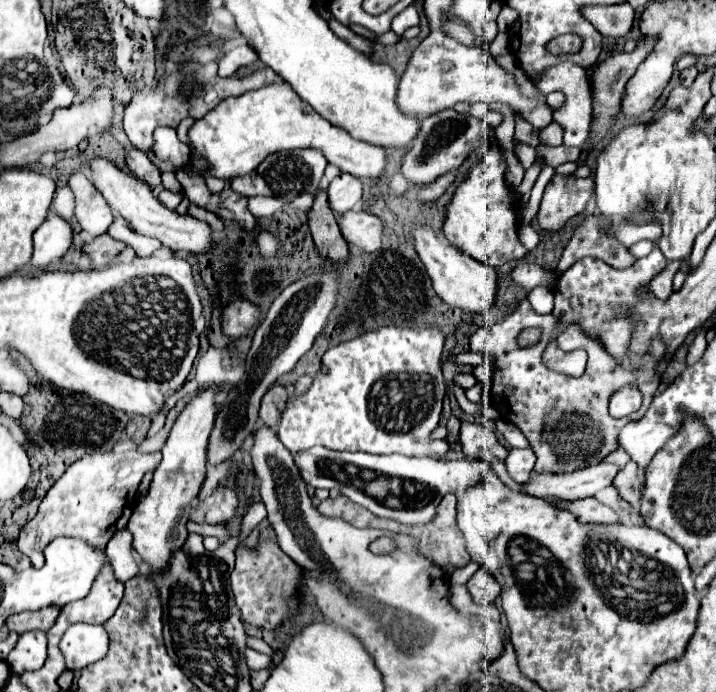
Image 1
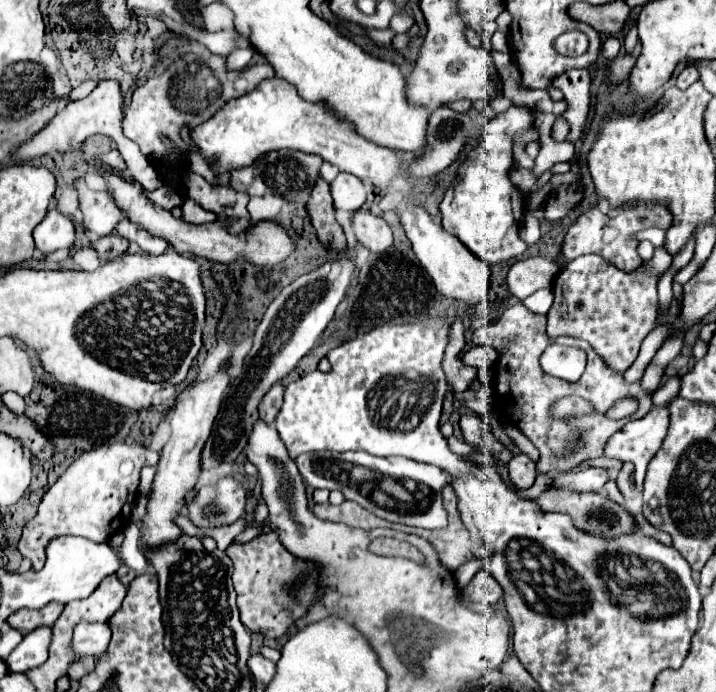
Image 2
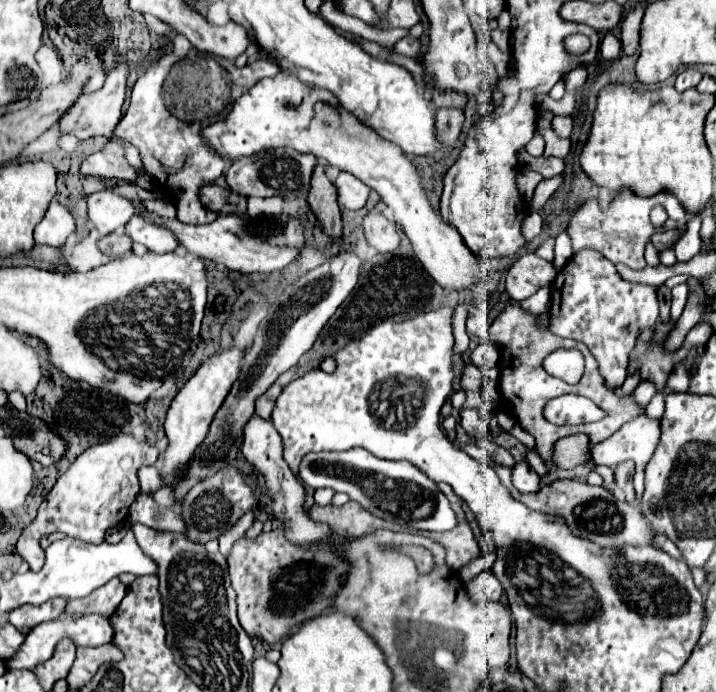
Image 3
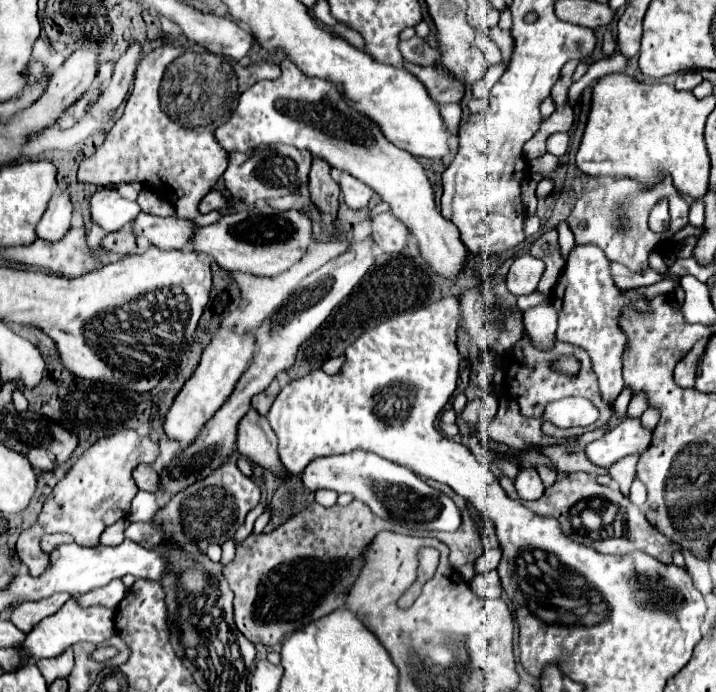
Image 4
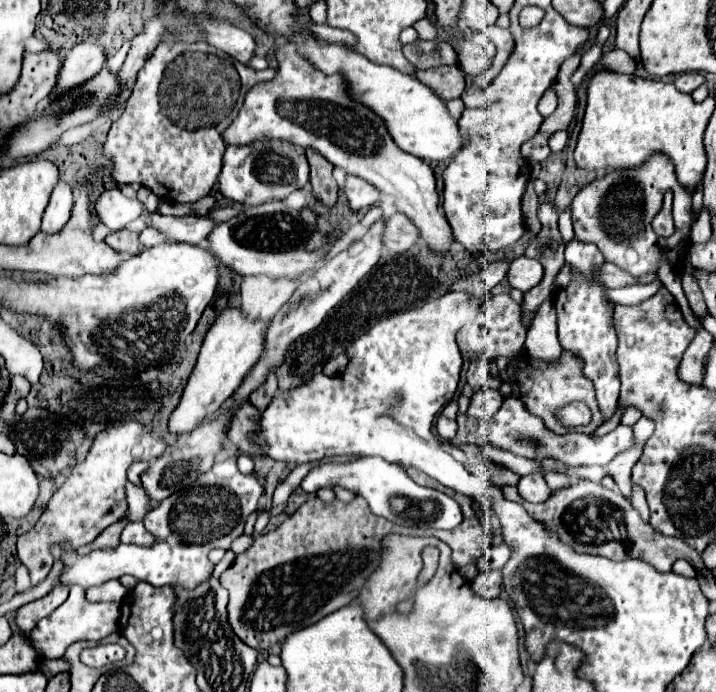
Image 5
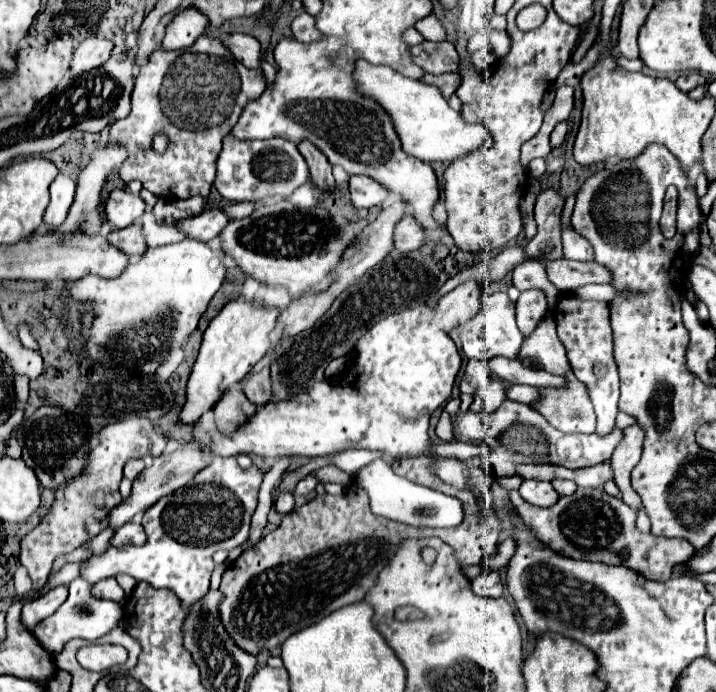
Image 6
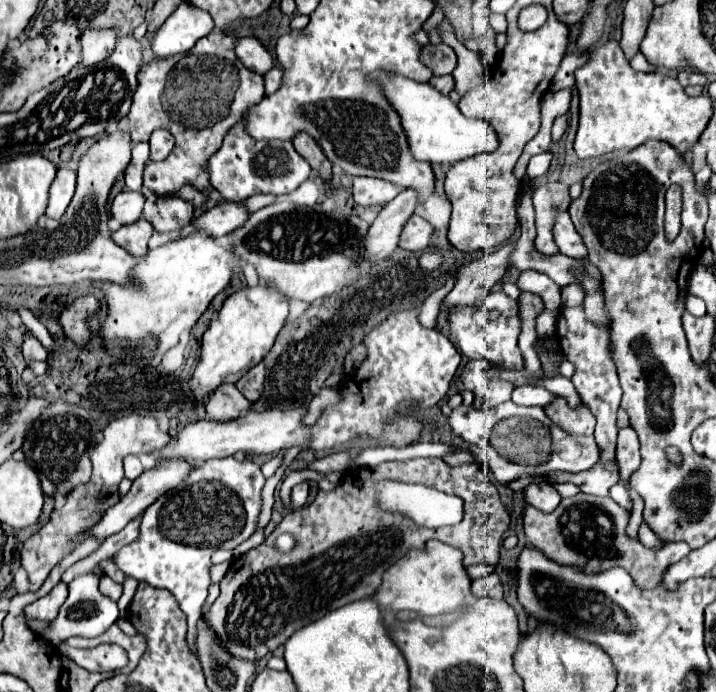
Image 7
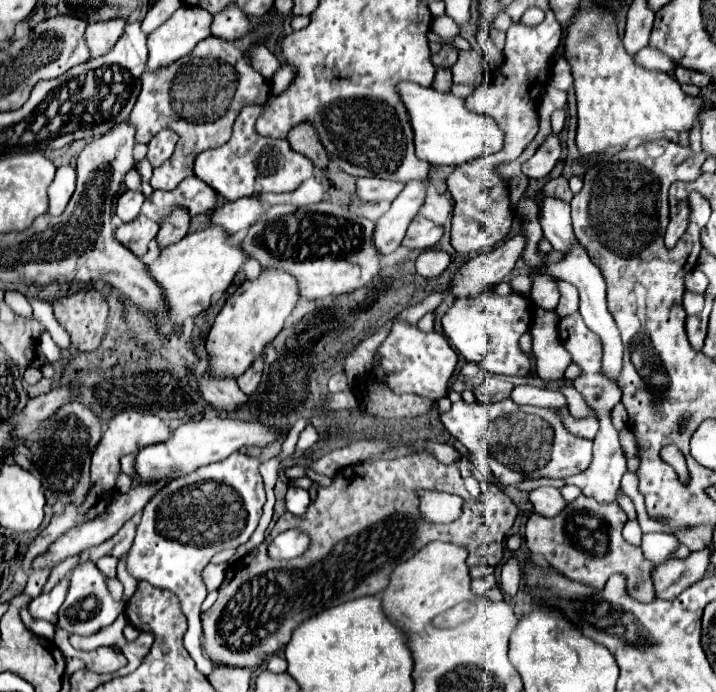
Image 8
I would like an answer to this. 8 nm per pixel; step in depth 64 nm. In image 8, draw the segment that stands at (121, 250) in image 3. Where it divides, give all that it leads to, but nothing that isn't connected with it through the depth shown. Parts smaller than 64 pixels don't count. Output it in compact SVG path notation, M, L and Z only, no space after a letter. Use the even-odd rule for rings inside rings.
M140 214L136 220L126 222L116 230L116 240L140 258L148 252L148 242L156 234L158 234L158 222Z

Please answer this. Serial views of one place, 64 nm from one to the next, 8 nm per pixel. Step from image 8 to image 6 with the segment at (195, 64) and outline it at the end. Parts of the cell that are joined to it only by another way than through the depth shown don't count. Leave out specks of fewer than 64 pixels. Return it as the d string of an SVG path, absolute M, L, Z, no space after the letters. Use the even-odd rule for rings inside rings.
M200 36L196 44L182 52L164 52L162 48L158 48L138 72L132 90L130 114L110 126L108 144L120 144L128 152L128 160L124 160L118 170L120 178L126 184L132 180L140 180L146 190L160 198L190 198L196 194L208 196L216 176L216 156L220 154L222 138L238 122L248 100L258 98L264 88L266 78L262 76L262 72L242 72L242 64L232 54L228 54L228 50L220 44L218 38ZM158 132L168 136L168 148L162 154L152 152L152 140Z

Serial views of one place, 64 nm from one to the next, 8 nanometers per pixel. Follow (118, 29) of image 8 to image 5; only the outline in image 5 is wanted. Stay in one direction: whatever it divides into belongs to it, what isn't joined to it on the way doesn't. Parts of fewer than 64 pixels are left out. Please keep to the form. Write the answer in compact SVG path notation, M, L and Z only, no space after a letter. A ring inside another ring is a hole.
M82 42L74 46L66 54L58 72L58 82L48 98L56 100L56 96L62 96L64 92L70 92L72 88L86 84L92 76L96 76L104 68L104 64L106 64L106 54L102 46L92 42Z

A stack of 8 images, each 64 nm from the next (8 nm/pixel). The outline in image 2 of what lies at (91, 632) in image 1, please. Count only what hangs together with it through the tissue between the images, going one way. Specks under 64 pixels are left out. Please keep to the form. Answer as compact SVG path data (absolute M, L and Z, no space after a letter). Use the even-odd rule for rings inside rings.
M80 622L74 626L70 648L74 652L74 660L82 660L82 656L104 656L110 642L110 628L108 624L90 624Z

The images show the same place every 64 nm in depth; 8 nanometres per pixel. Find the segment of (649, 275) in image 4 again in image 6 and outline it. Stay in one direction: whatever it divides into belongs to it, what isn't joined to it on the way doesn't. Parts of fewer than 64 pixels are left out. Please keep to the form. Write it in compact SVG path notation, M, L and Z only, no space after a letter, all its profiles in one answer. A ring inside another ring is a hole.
M562 258L560 262L556 260L550 264L548 278L560 292L568 292L586 284L610 284L612 272L596 262L574 262Z

